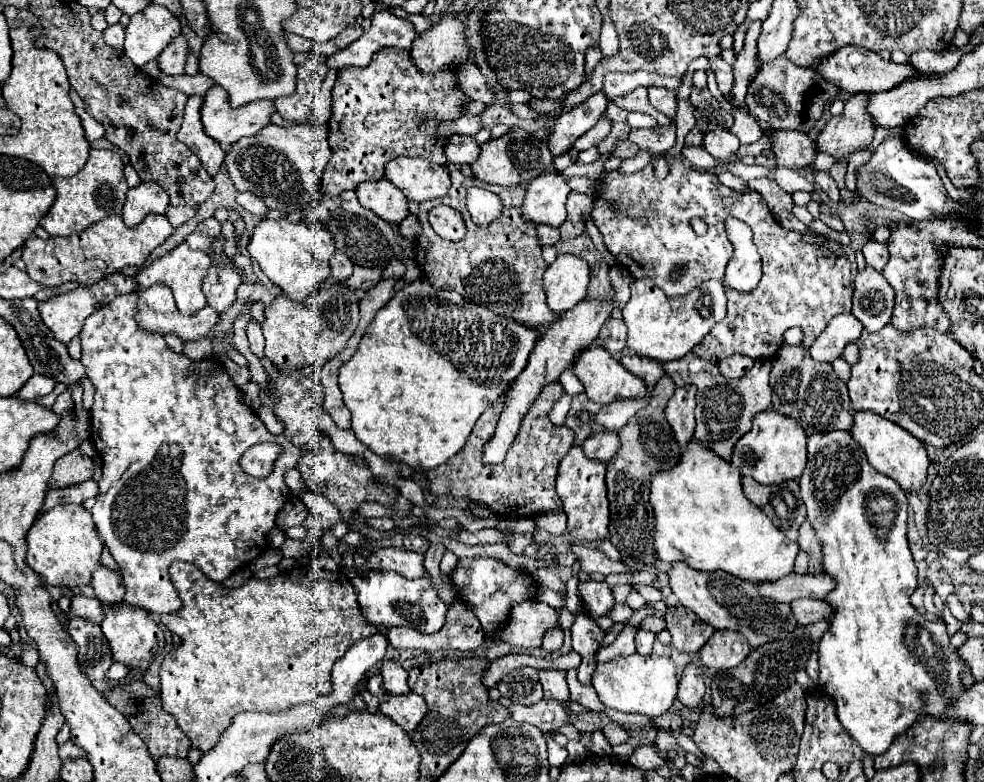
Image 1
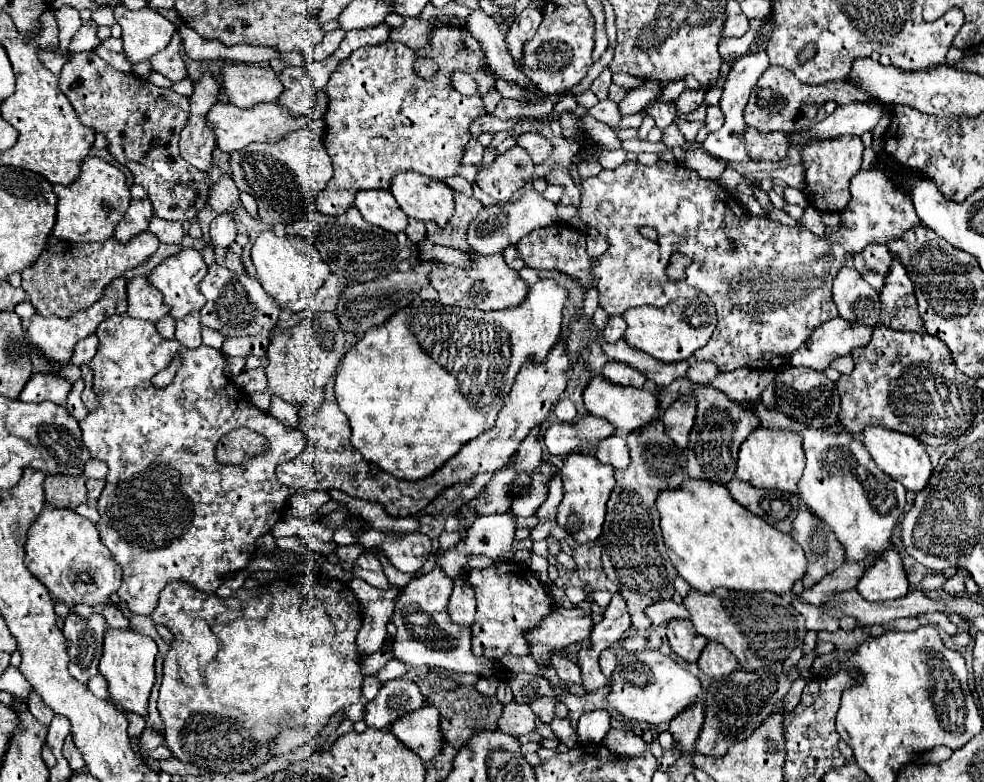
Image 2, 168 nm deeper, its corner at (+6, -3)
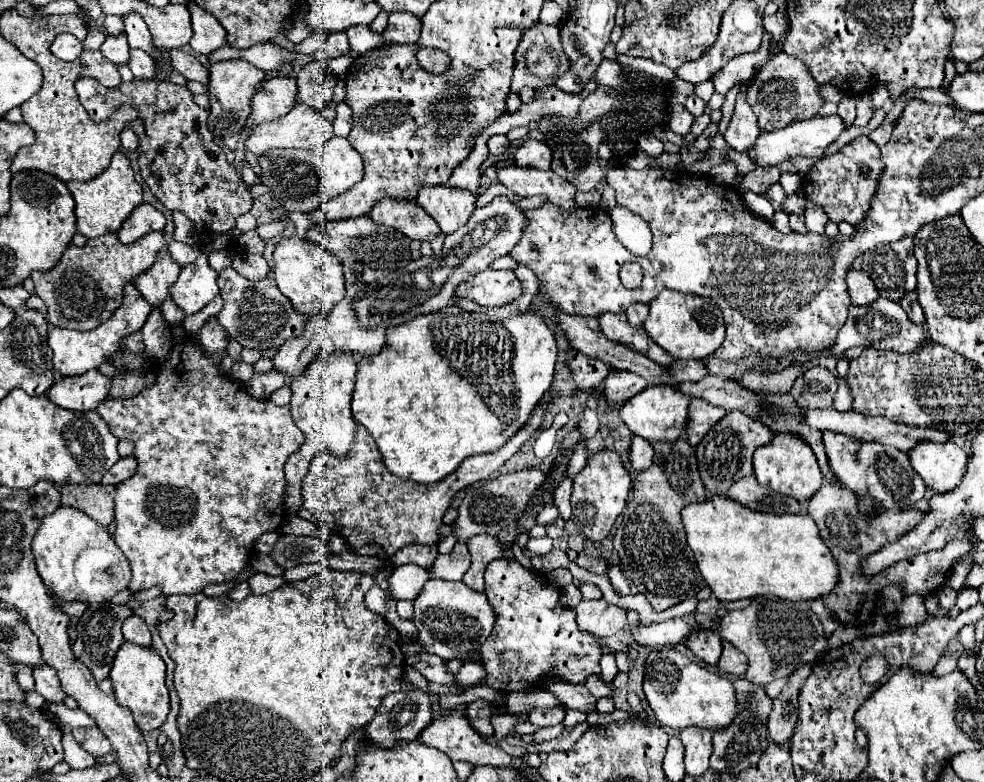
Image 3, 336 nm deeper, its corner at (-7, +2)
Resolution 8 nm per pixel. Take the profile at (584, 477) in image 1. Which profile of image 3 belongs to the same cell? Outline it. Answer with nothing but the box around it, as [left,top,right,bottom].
[570,450,630,542]

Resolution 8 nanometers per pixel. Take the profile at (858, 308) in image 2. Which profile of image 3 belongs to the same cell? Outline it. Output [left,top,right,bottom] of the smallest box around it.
[846,270,880,306]

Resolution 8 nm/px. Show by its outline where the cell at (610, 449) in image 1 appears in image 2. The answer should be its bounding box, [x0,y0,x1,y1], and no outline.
[595,435,629,469]

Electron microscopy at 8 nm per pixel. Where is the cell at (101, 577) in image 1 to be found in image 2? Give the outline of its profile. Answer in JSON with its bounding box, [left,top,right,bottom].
[101,603,129,629]

